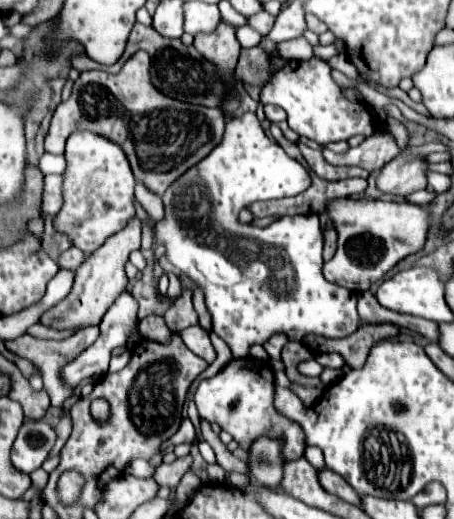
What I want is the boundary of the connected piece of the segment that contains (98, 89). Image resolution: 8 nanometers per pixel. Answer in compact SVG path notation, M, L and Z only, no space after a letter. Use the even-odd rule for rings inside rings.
M139 51L117 75L105 71L83 71L73 85L69 101L61 103L53 113L45 137L45 151L61 155L67 137L75 129L93 131L125 151L137 183L145 185L155 195L163 195L175 179L219 145L225 131L225 117L221 109L189 105L163 95L151 83L149 67L149 55Z

